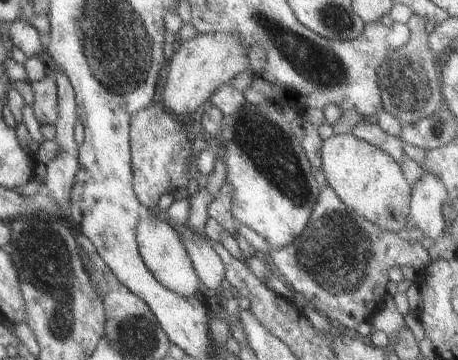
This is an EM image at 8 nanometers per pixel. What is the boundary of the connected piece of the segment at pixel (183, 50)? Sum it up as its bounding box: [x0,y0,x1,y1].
[162,32,250,113]

